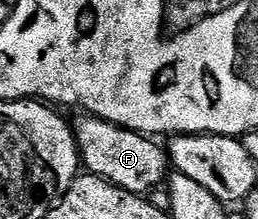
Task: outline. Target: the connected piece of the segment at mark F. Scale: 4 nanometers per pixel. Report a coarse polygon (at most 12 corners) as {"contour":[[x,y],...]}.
{"contour":[[83,114],[80,163],[122,190],[149,196],[168,179],[153,138]]}

